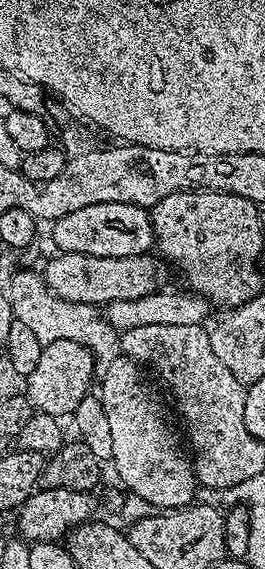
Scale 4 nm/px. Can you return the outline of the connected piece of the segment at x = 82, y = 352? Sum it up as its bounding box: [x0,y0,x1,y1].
[24,341,95,417]

